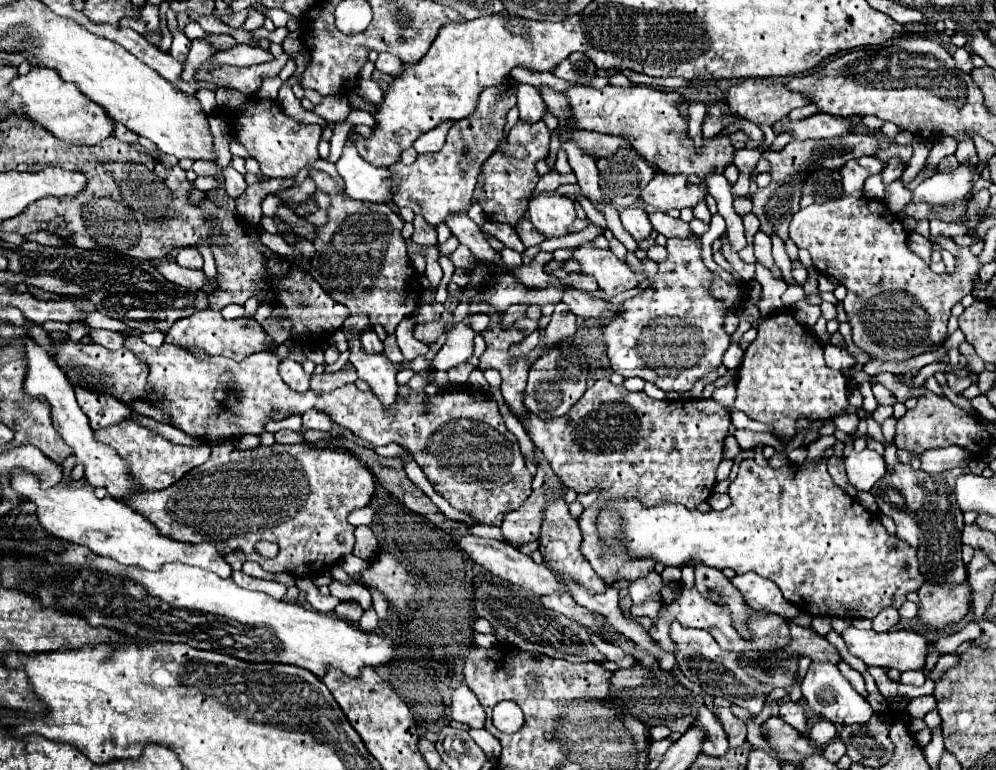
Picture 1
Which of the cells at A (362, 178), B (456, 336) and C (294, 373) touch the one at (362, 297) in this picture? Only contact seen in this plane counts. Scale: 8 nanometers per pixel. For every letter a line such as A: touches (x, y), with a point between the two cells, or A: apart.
A: touches (366, 200)
B: apart
C: apart

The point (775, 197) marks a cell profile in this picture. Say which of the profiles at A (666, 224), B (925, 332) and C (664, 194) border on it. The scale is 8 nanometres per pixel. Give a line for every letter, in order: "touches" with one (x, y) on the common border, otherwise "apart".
A: apart
B: touches (857, 158)
C: apart

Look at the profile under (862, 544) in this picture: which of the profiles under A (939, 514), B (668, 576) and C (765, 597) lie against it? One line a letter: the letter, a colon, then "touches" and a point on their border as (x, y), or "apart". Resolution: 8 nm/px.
A: touches (916, 554)
B: touches (674, 566)
C: touches (775, 583)

